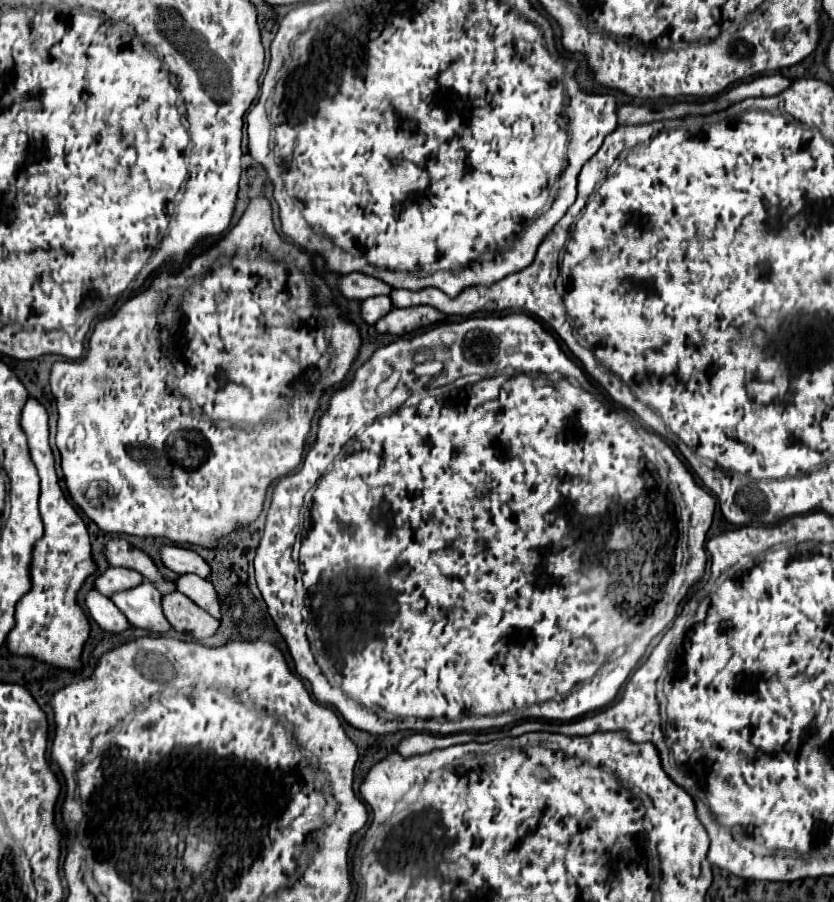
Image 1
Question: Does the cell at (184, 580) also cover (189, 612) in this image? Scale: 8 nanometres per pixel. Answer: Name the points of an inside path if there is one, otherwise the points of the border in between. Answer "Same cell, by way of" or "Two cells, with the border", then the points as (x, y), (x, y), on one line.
Two cells, with the border (176, 590), (187, 595), (201, 609), (207, 611), (215, 619), (220, 620)

